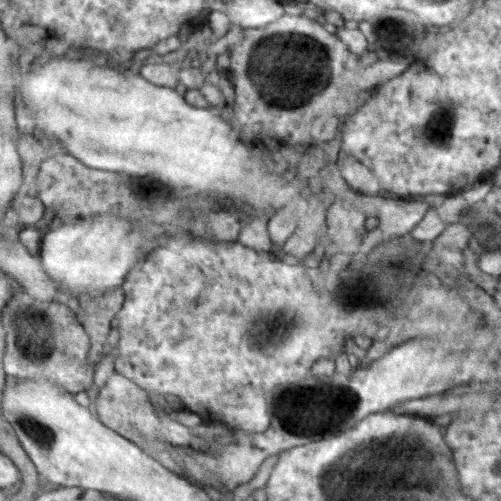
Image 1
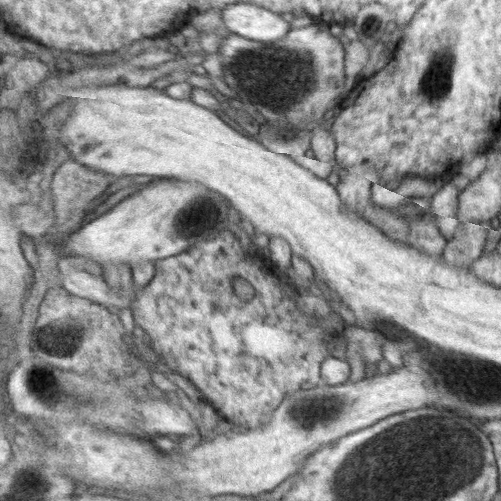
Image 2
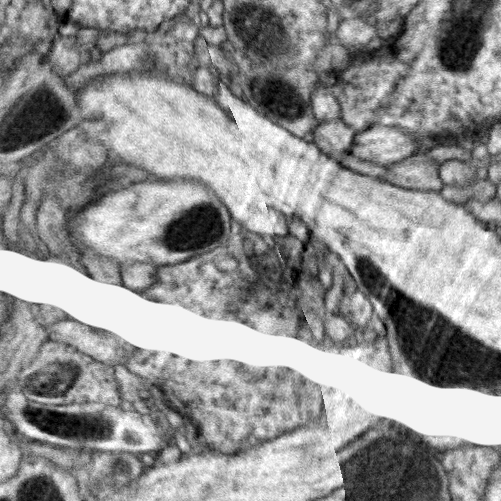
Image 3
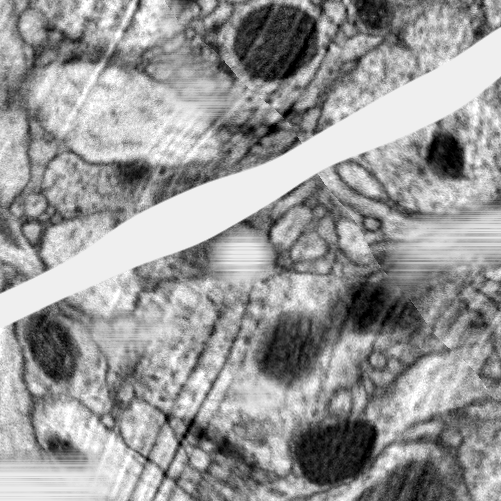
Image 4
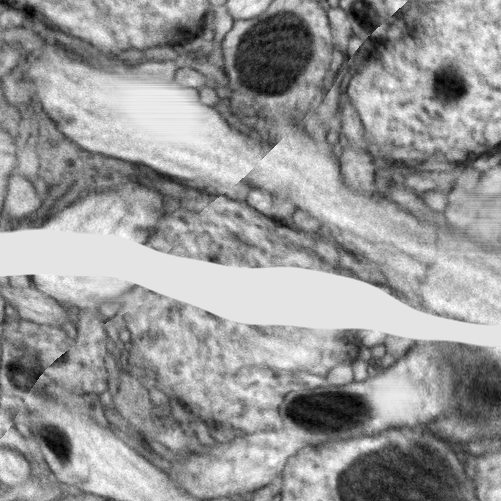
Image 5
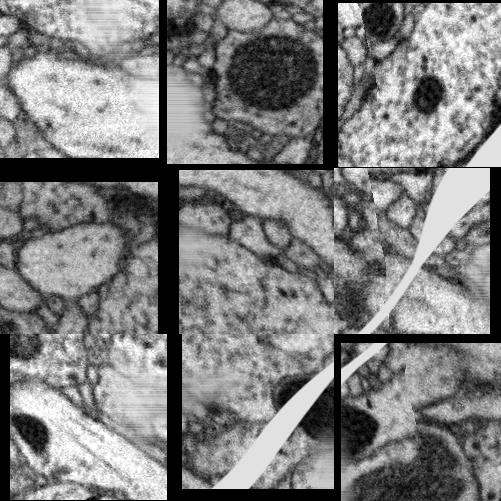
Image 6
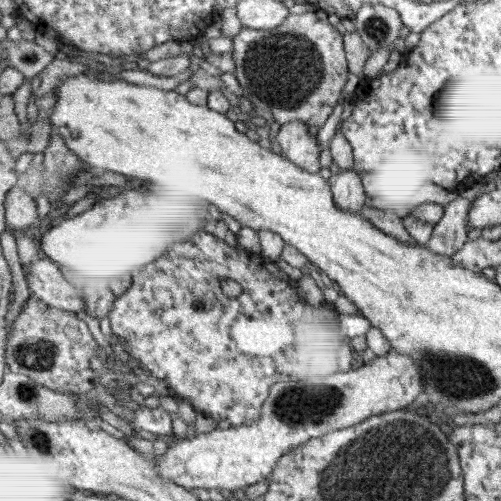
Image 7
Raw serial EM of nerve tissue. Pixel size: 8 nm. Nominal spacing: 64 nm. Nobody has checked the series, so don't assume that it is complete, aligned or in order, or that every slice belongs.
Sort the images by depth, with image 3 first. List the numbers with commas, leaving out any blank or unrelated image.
3, 2, 7, 5, 6, 1, 4

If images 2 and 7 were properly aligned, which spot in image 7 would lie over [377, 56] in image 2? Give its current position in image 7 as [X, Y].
[381, 57]

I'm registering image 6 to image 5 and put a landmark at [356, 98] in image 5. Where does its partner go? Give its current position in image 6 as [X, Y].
[345, 140]

